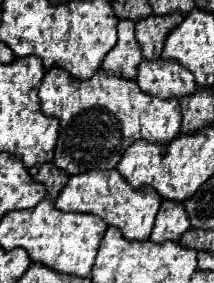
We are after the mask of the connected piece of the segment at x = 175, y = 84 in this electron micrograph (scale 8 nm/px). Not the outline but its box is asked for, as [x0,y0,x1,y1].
[136,58,196,98]

